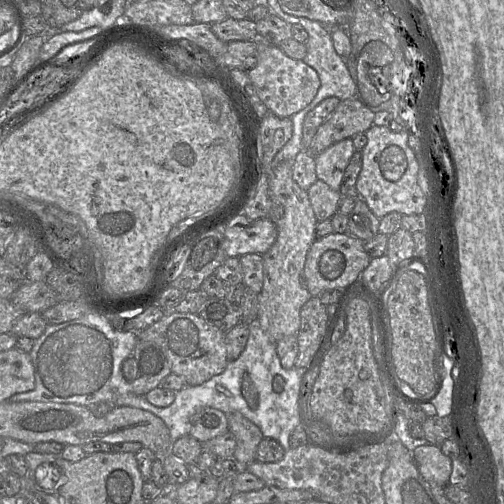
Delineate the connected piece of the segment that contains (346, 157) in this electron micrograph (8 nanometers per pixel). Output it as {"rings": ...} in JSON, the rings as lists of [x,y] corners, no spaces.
{"rings":[[[351,138],[343,139],[315,155],[317,179],[335,191],[340,190],[344,171],[355,153]]]}

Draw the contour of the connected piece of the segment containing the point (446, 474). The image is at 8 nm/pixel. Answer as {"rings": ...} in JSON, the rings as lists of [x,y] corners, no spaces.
{"rings":[[[427,444],[417,447],[413,451],[413,459],[427,483],[436,483],[438,486],[449,484],[452,460],[442,453],[440,445]]]}

